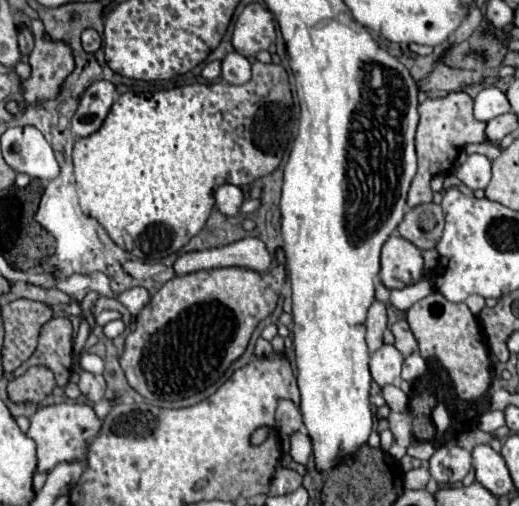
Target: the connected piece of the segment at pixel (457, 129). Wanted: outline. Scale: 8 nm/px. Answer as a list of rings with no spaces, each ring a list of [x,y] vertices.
[[[451,92],[445,98],[425,100],[419,106],[419,126],[415,136],[417,146],[417,158],[419,158],[419,170],[411,182],[411,190],[407,196],[407,204],[413,208],[423,202],[433,200],[433,190],[429,186],[431,178],[439,172],[449,172],[457,160],[457,154],[467,144],[483,142],[485,140],[485,124],[473,118],[473,98],[465,92]]]

